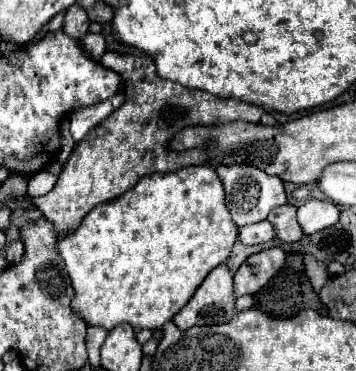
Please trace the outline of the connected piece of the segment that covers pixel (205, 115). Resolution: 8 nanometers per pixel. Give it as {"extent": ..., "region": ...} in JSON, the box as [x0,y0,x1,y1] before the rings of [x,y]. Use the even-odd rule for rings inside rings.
{"extent":[32,54,264,234],"region":[[[104,54],[100,64],[118,70],[122,76],[122,92],[126,96],[124,104],[74,146],[56,186],[46,196],[32,199],[42,214],[54,222],[54,228],[60,234],[76,230],[76,226],[94,206],[124,194],[148,174],[174,172],[190,164],[206,164],[204,152],[174,154],[168,150],[166,140],[170,140],[178,130],[186,126],[218,126],[239,120],[258,124],[264,112],[258,104],[234,98],[218,98],[204,90],[192,90],[172,80],[164,80],[156,74],[156,64],[150,56],[110,54],[106,58]]]}

